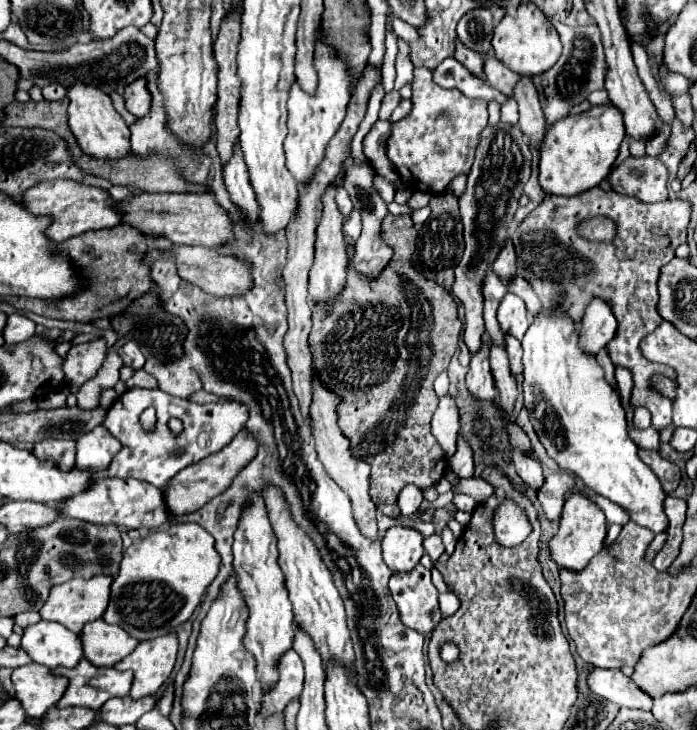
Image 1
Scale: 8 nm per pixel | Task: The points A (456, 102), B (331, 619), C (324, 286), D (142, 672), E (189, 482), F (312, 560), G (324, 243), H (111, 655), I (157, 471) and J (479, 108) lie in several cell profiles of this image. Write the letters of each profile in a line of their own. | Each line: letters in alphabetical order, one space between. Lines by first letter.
A J
B F
C G
D
E
H
I

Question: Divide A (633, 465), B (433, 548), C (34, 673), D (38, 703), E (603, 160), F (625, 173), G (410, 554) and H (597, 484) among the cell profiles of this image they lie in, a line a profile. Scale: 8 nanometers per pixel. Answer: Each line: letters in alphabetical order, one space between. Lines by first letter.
A H
B
C D
E
F
G

